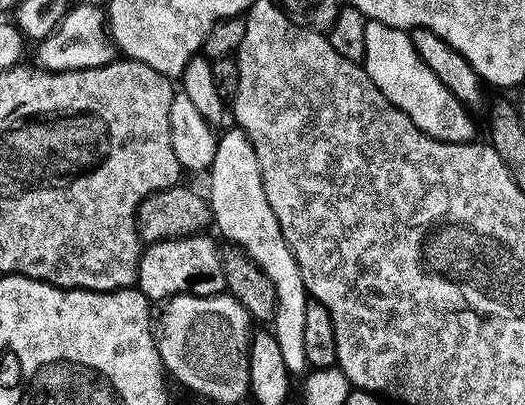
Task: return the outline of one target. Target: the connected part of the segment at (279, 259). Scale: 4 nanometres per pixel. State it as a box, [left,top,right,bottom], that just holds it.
[209,127,309,379]

